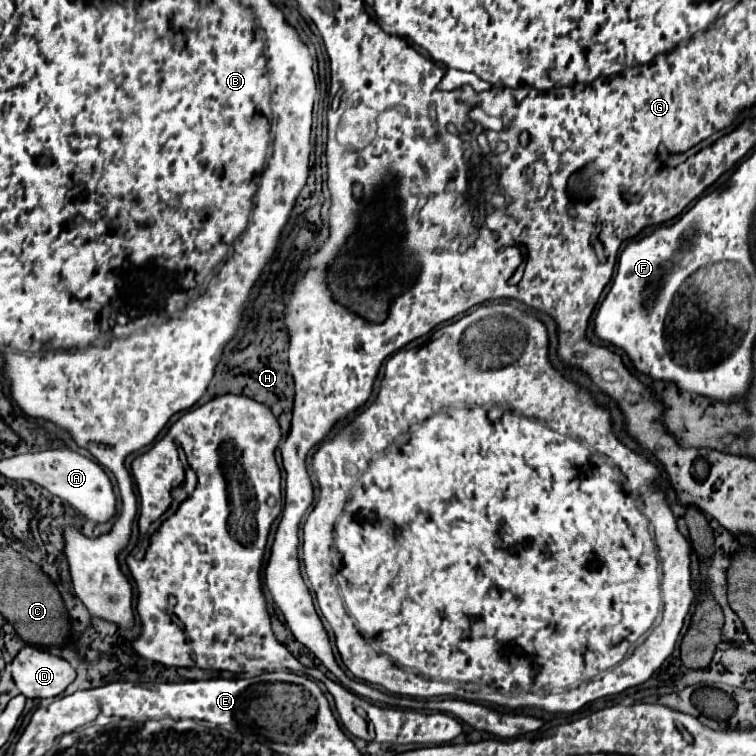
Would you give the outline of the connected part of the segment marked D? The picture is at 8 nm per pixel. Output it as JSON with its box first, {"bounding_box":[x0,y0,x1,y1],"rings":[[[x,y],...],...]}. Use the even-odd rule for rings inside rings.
{"bounding_box":[8,645,76,697],"rings":[[[34,645],[20,649],[8,666],[18,691],[24,697],[58,697],[76,677],[76,671],[66,659]]]}

